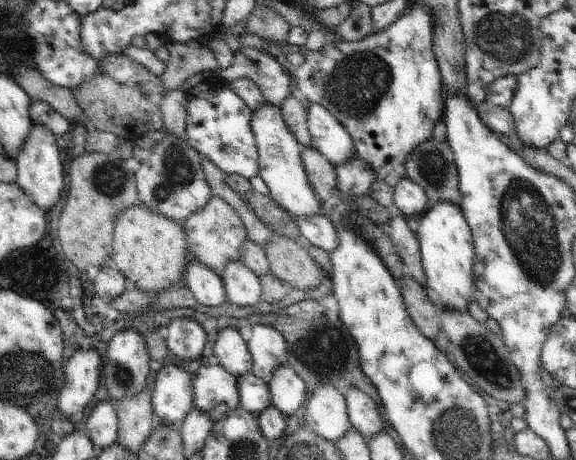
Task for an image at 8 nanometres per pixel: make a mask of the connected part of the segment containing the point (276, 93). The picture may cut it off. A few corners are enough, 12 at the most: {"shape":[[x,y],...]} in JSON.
{"shape":[[241,47],[231,67],[212,71],[230,83],[247,77],[281,107],[292,75],[265,49]]}

